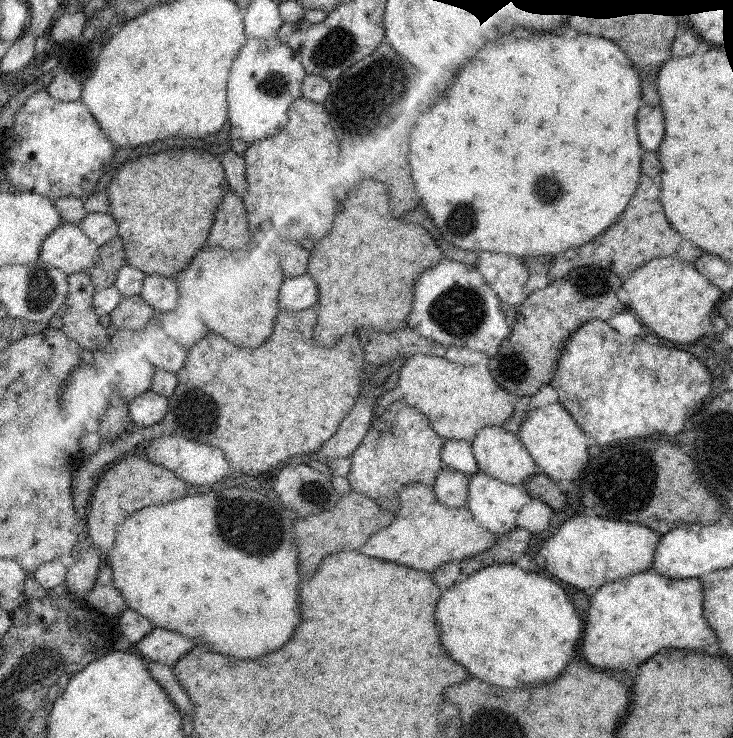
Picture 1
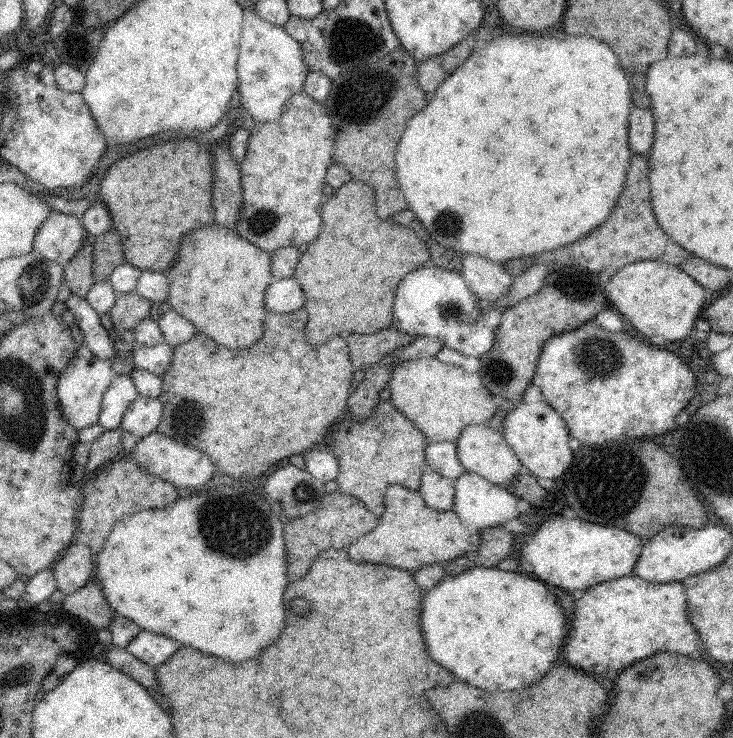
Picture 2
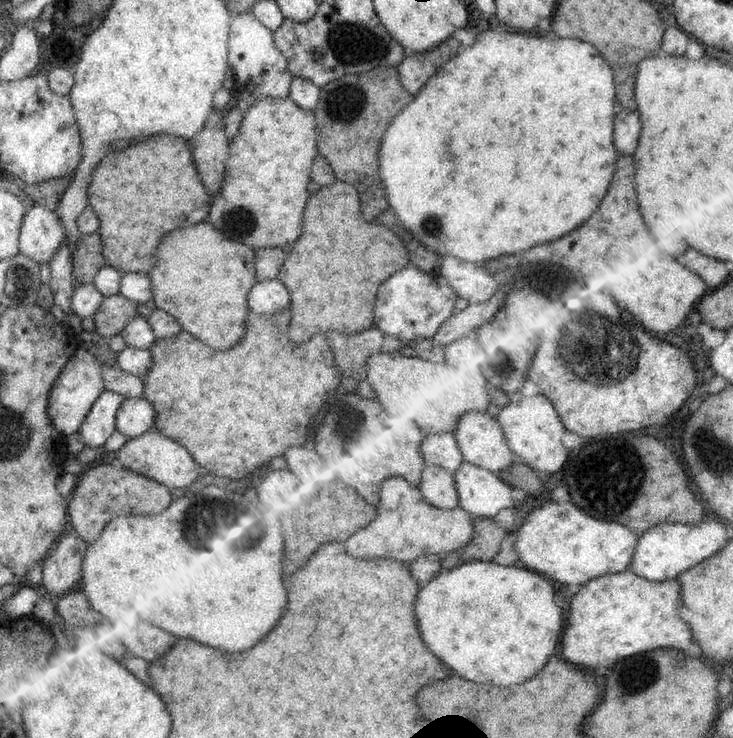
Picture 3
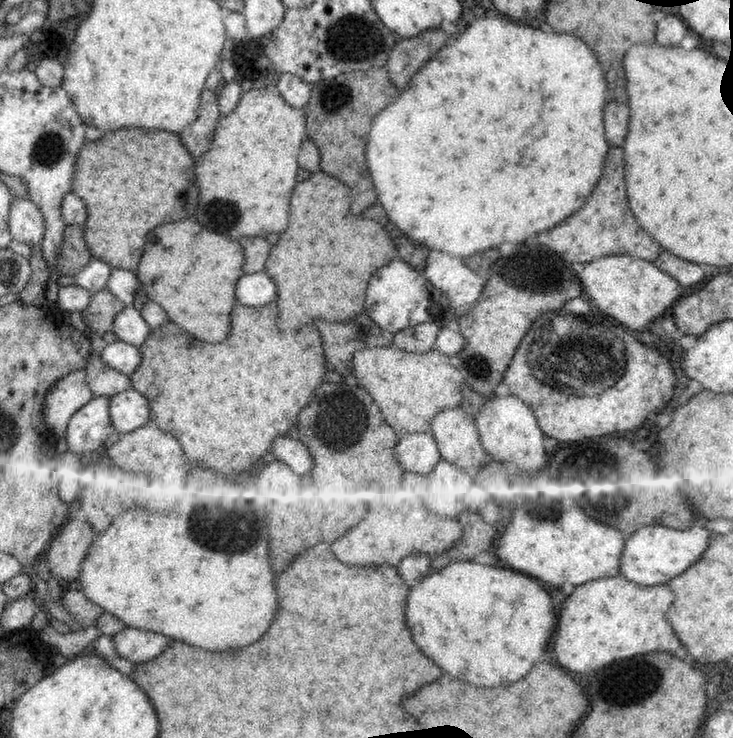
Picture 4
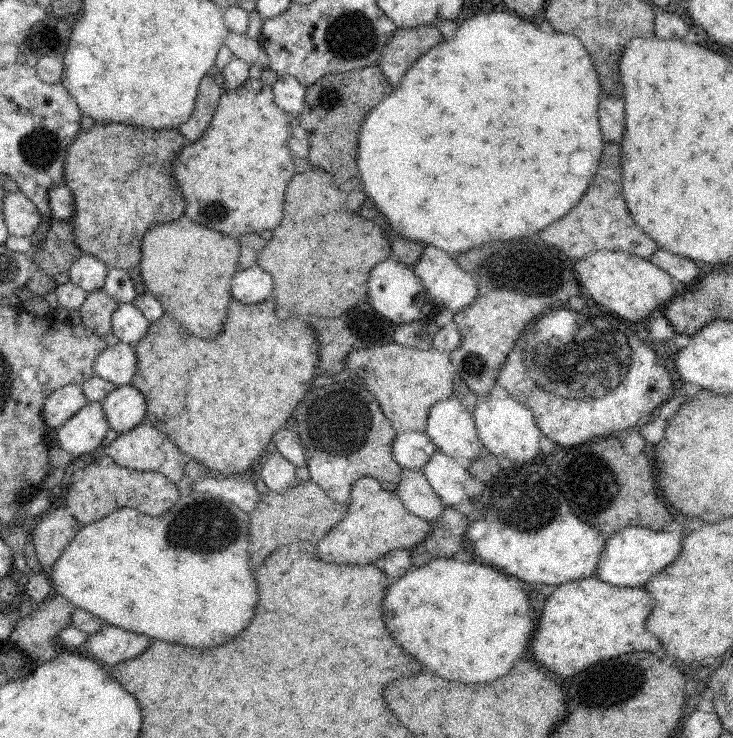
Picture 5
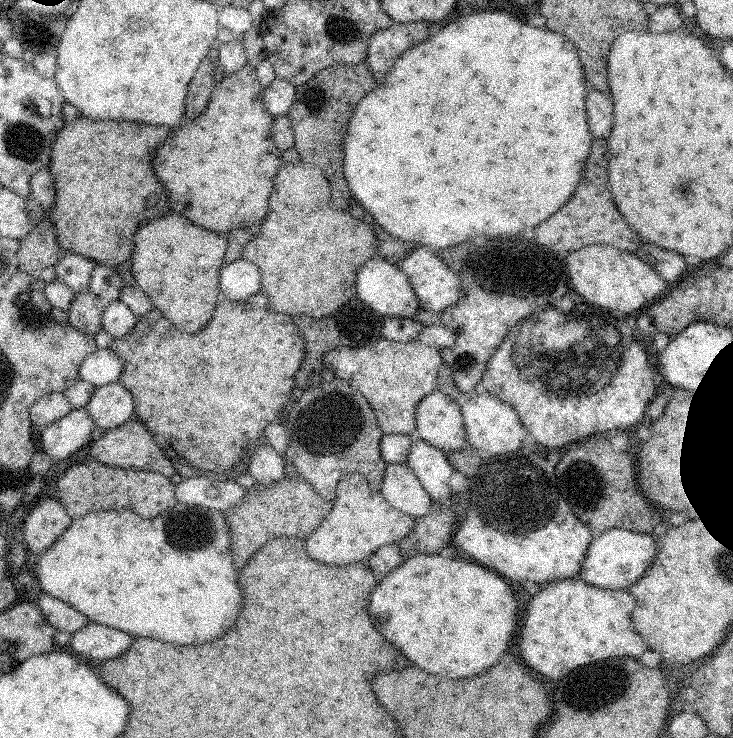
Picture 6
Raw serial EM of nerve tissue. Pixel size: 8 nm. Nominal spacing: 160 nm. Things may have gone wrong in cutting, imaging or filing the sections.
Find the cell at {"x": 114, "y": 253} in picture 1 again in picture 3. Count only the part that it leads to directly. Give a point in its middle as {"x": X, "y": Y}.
{"x": 90, "y": 258}

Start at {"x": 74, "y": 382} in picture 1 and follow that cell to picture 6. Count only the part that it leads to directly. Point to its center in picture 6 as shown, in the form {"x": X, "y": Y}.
{"x": 52, "y": 408}

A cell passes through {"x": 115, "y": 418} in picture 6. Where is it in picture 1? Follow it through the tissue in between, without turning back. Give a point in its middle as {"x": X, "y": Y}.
{"x": 150, "y": 409}

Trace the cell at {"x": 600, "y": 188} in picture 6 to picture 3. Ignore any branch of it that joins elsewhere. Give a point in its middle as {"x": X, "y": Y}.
{"x": 617, "y": 234}

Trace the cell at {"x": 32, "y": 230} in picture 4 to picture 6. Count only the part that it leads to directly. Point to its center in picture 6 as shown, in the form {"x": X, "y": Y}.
{"x": 8, "y": 211}

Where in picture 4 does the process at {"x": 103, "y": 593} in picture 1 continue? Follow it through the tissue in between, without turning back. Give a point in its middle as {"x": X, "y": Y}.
{"x": 85, "y": 611}

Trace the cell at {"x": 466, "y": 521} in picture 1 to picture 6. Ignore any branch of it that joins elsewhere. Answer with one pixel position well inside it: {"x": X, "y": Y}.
{"x": 363, "y": 520}

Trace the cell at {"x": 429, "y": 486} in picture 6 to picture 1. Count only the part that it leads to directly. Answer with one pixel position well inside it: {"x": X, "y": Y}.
{"x": 494, "y": 504}

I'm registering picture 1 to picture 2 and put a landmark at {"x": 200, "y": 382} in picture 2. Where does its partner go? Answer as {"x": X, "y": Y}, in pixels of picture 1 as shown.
{"x": 204, "y": 378}

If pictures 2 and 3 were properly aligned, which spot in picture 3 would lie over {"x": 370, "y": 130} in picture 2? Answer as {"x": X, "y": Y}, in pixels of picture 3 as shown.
{"x": 363, "y": 135}

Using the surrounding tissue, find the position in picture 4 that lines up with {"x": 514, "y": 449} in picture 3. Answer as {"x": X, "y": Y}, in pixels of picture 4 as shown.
{"x": 500, "y": 454}

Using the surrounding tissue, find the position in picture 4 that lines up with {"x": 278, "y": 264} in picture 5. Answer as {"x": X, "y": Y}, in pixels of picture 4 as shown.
{"x": 271, "y": 264}

